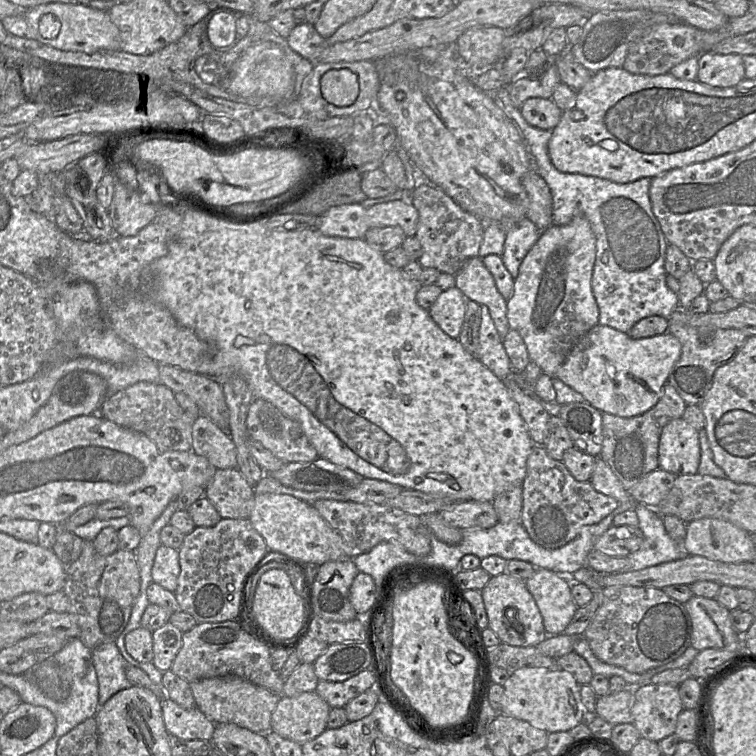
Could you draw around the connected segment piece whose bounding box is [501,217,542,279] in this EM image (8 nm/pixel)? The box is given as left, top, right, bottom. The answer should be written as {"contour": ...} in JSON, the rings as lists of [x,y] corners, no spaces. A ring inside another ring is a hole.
{"contour":[[[527,217],[518,220],[507,232],[501,258],[513,279],[518,276],[524,257],[539,239],[541,232]]]}

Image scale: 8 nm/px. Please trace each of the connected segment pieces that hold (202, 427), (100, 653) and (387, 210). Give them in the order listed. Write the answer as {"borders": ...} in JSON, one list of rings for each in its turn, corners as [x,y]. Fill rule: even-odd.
{"borders":[[[[205,416],[192,422],[192,451],[208,459],[216,469],[237,468],[237,451],[229,435]]],[[[114,642],[103,643],[91,650],[98,680],[98,709],[115,693],[132,686],[125,669],[129,664]]],[[[394,200],[366,209],[365,221],[370,228],[399,226],[410,237],[417,232],[419,214],[413,205]]]]}

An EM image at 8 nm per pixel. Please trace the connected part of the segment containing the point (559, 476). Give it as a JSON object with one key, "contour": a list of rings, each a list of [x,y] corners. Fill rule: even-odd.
{"contour":[[[534,445],[522,482],[521,523],[535,543],[547,549],[560,548],[582,527],[599,523],[619,505],[616,499],[598,492],[590,481],[576,480],[562,461],[551,458],[543,446]]]}

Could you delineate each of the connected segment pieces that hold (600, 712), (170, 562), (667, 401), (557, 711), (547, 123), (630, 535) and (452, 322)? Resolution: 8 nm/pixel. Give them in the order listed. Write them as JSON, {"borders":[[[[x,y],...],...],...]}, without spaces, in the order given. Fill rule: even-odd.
{"borders":[[[[634,688],[598,697],[596,715],[617,725],[633,723],[631,710],[634,704]]],[[[161,544],[156,551],[151,575],[154,583],[174,593],[180,575],[179,551]]],[[[666,382],[657,404],[641,415],[626,418],[602,413],[603,442],[599,457],[609,465],[627,491],[659,468],[659,442],[663,428],[671,420],[681,418],[687,406],[676,389]]],[[[523,667],[512,673],[503,686],[498,714],[527,721],[548,733],[568,732],[590,717],[582,702],[581,685],[571,673],[560,668]]],[[[529,98],[520,110],[530,125],[543,130],[553,130],[563,115],[563,111],[552,98]]],[[[612,526],[596,541],[594,549],[611,557],[628,557],[643,542],[644,535],[638,526]]],[[[456,286],[444,290],[428,312],[447,335],[458,339],[466,312],[465,295]]]]}

